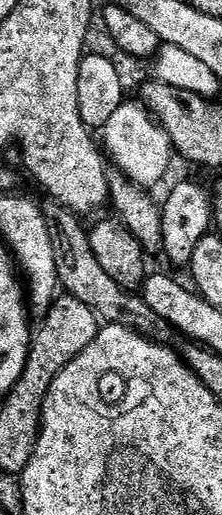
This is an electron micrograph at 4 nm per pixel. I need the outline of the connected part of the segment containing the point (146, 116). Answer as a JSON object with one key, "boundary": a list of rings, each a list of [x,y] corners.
{"boundary":[[[126,99],[113,112],[112,119],[108,121],[104,130],[104,136],[106,136],[104,149],[109,160],[119,171],[126,173],[128,179],[132,179],[140,186],[151,187],[150,185],[158,185],[165,179],[166,172],[170,169],[172,146],[168,135],[155,121],[150,110],[137,100],[134,101]]]}

